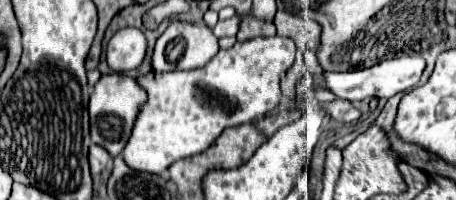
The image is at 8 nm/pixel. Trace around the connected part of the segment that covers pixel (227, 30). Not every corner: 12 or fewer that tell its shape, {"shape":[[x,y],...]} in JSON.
{"shape":[[238,16],[218,22],[214,36],[236,36]]}

